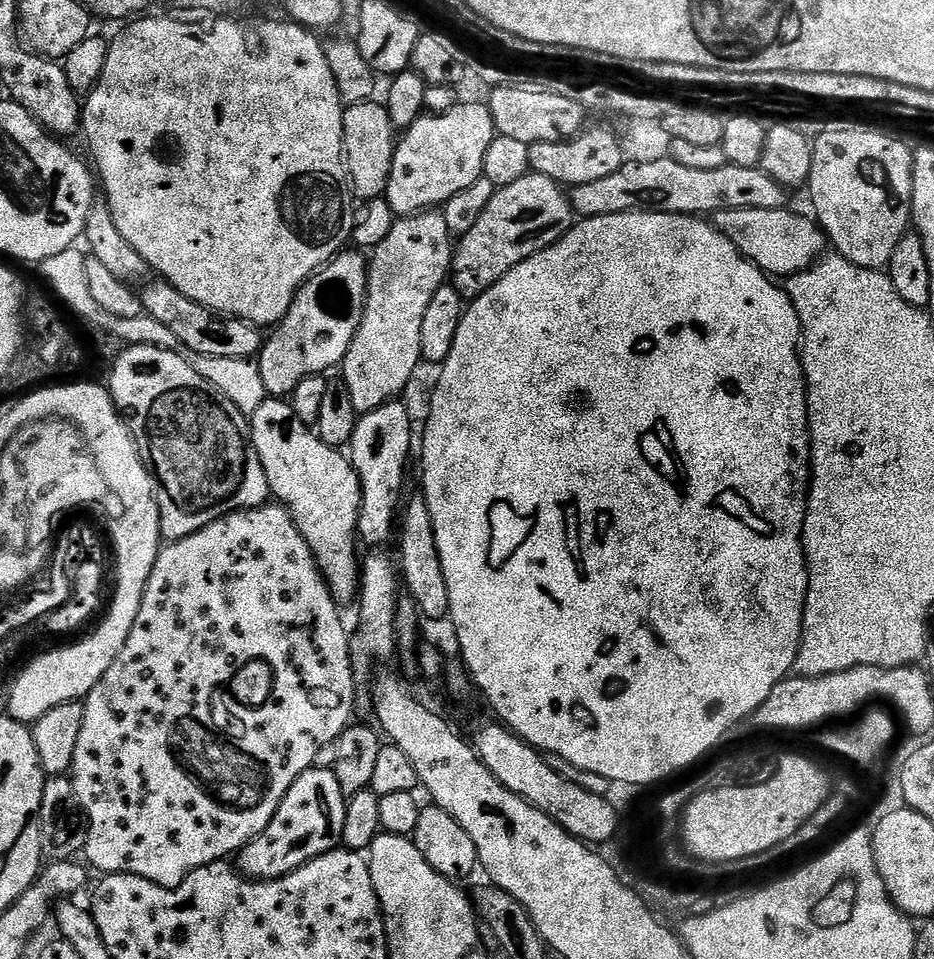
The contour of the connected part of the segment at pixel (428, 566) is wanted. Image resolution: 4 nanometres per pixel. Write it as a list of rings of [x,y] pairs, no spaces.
[[[423,495],[407,497],[406,503],[402,508],[402,521],[398,526],[398,540],[400,536],[400,560],[398,556],[398,568],[402,573],[402,584],[406,589],[407,595],[413,604],[416,605],[419,615],[428,620],[445,619],[448,616],[448,607],[450,606],[450,594],[446,590],[446,574],[442,574],[442,562],[438,554],[438,546],[434,538],[434,526],[430,518],[430,510],[426,506]]]

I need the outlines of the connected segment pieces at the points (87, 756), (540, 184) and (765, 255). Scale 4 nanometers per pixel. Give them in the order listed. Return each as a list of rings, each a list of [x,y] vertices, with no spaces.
[[[261,506],[259,508],[246,508],[238,512],[232,512],[229,516],[223,516],[222,519],[215,520],[212,524],[207,524],[205,528],[190,534],[186,538],[164,546],[168,548],[162,549],[160,557],[157,560],[155,557],[151,561],[148,580],[144,584],[144,597],[138,602],[137,608],[140,609],[137,610],[132,624],[130,623],[128,637],[118,654],[118,658],[114,658],[110,670],[104,672],[99,682],[88,691],[88,695],[83,701],[84,717],[82,718],[82,730],[78,733],[78,746],[74,746],[70,779],[74,786],[76,800],[80,803],[81,813],[86,817],[86,839],[83,855],[85,857],[88,856],[89,861],[87,860],[87,863],[93,869],[96,867],[100,874],[140,876],[142,879],[149,880],[149,882],[158,885],[160,888],[177,888],[188,877],[188,873],[196,868],[206,868],[210,864],[223,861],[225,858],[228,858],[231,852],[232,855],[239,853],[245,844],[251,842],[258,834],[262,834],[262,830],[266,830],[266,826],[274,818],[274,814],[278,810],[282,798],[290,790],[290,786],[294,786],[296,779],[317,763],[316,755],[319,754],[320,748],[331,749],[335,745],[337,738],[353,723],[352,706],[356,700],[358,681],[352,670],[352,645],[350,643],[349,629],[344,629],[344,624],[340,621],[340,612],[336,609],[339,608],[337,601],[332,599],[332,594],[328,591],[324,577],[320,574],[316,558],[312,555],[310,546],[302,538],[300,531],[294,526],[292,517],[289,516],[287,509],[282,506],[272,507]]]
[[[529,174],[505,188],[493,191],[490,206],[478,218],[470,234],[459,237],[454,248],[450,284],[465,298],[481,296],[510,269],[556,244],[572,229],[574,213],[568,192],[550,178]]]
[[[787,207],[774,210],[726,210],[714,216],[716,229],[740,252],[751,264],[756,264],[769,277],[791,278],[799,272],[811,268],[826,252],[826,237],[823,228],[811,215],[799,216],[788,212]]]

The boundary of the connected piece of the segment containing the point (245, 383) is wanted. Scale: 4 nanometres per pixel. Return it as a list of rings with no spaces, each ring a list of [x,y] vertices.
[[[73,246],[67,248],[62,254],[58,254],[54,258],[46,258],[42,261],[42,269],[44,268],[44,276],[48,279],[50,287],[56,291],[56,296],[73,312],[76,316],[81,316],[84,320],[89,320],[92,324],[97,324],[98,329],[105,333],[112,333],[118,338],[124,340],[125,345],[145,344],[146,346],[154,346],[162,350],[170,350],[171,352],[179,352],[181,358],[187,362],[207,384],[212,385],[213,389],[229,404],[233,404],[238,411],[245,414],[257,412],[262,406],[262,402],[266,398],[264,391],[264,383],[262,382],[262,374],[260,373],[259,363],[255,359],[239,360],[238,358],[210,358],[202,354],[194,354],[190,349],[182,347],[178,342],[178,338],[174,338],[174,333],[166,330],[166,326],[162,326],[162,322],[158,322],[154,317],[142,314],[138,318],[126,318],[119,320],[116,316],[111,316],[106,310],[102,310],[102,306],[98,306],[98,302],[94,302],[94,298],[90,298],[90,294],[86,290],[86,278],[84,277],[85,253],[79,252],[79,247]]]

